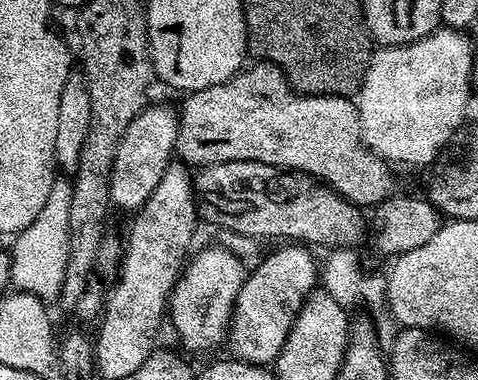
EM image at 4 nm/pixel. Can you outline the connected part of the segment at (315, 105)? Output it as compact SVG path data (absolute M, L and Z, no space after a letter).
M260 60L255 64L259 65L253 66L252 69L250 67L244 68L223 85L214 85L208 89L199 89L196 93L188 93L182 98L184 100L183 106L178 106L177 109L179 130L177 131L177 139L175 140L175 153L182 164L188 167L194 167L194 165L214 167L226 161L256 161L257 163L265 163L276 171L306 173L308 177L314 177L316 181L326 182L335 192L340 193L347 200L352 201L360 207L374 207L392 196L394 189L391 188L395 185L394 179L391 178L392 170L386 161L381 160L376 153L371 152L363 144L359 127L359 111L356 102L351 97L312 97L310 95L300 95L288 85L287 76L272 61Z

